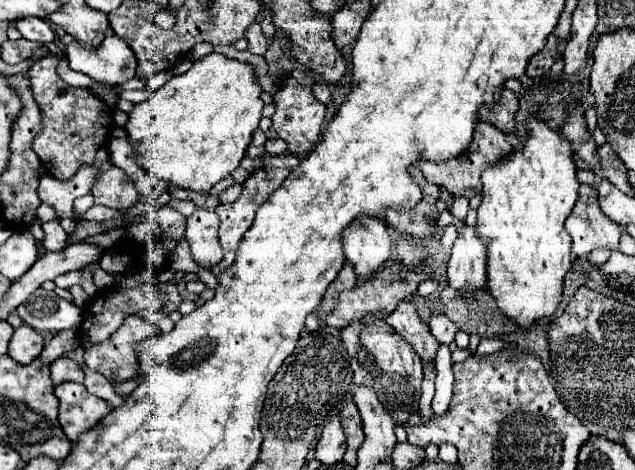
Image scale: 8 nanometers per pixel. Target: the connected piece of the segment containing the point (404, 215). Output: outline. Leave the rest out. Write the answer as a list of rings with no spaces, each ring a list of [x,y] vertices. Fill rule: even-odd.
[[[410,166],[408,172],[412,174],[412,178],[418,182],[418,186],[424,192],[424,198],[410,210],[406,212],[398,212],[398,210],[388,210],[386,212],[386,220],[400,232],[406,236],[412,236],[414,240],[424,240],[428,236],[436,236],[438,230],[434,228],[436,218],[438,218],[438,210],[436,210],[436,200],[438,200],[438,192],[440,188],[434,184],[428,184],[422,176],[422,172],[416,166]]]

